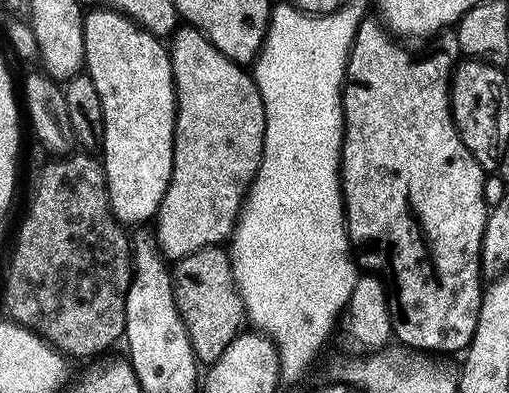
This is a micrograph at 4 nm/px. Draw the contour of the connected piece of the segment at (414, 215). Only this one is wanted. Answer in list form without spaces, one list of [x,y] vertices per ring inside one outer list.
[[[366,18],[361,21],[359,27],[357,27],[357,33],[353,39],[353,45],[349,51],[349,57],[347,58],[347,66],[345,67],[345,83],[341,90],[341,114],[345,117],[345,132],[341,135],[341,197],[345,199],[345,228],[349,231],[349,243],[359,253],[359,260],[362,265],[366,264],[368,271],[373,274],[381,274],[389,272],[389,276],[393,279],[393,284],[397,287],[397,298],[392,301],[392,320],[393,330],[392,335],[395,340],[401,344],[406,344],[409,348],[418,348],[421,352],[457,352],[457,354],[464,353],[465,349],[469,347],[471,338],[475,334],[475,326],[477,325],[477,319],[479,318],[479,306],[481,305],[481,294],[483,291],[483,277],[481,273],[481,247],[483,246],[484,230],[487,226],[487,220],[490,209],[485,203],[485,195],[483,194],[483,186],[485,185],[485,177],[487,175],[486,169],[479,166],[479,162],[475,162],[475,158],[471,154],[471,150],[467,150],[467,146],[463,146],[463,138],[459,138],[457,133],[457,127],[453,121],[453,115],[449,109],[449,86],[453,78],[453,69],[457,67],[459,63],[459,57],[462,55],[461,47],[457,41],[457,33],[453,30],[446,30],[436,37],[432,41],[433,44],[429,48],[429,52],[425,52],[422,56],[412,56],[407,49],[404,48],[404,43],[398,42],[391,35],[388,28],[380,19]]]

